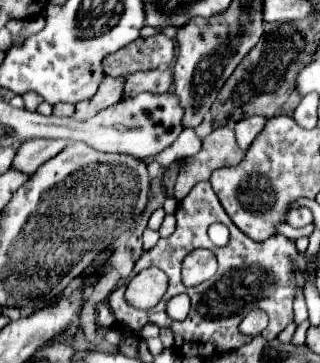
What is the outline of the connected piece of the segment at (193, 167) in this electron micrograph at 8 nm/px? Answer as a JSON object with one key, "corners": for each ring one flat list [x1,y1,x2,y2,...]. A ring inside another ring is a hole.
{"corners":[[226,124,216,128,202,140,198,154,180,160,180,174,174,188,176,200,184,200,184,196,188,196,198,182,206,182,214,170,236,166,240,160,244,160,244,152,236,144,234,126]]}

